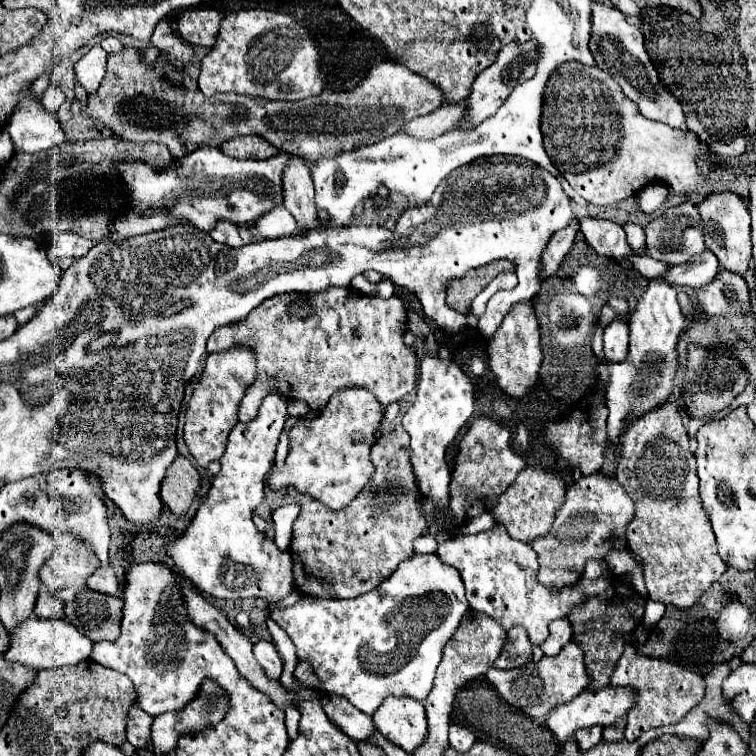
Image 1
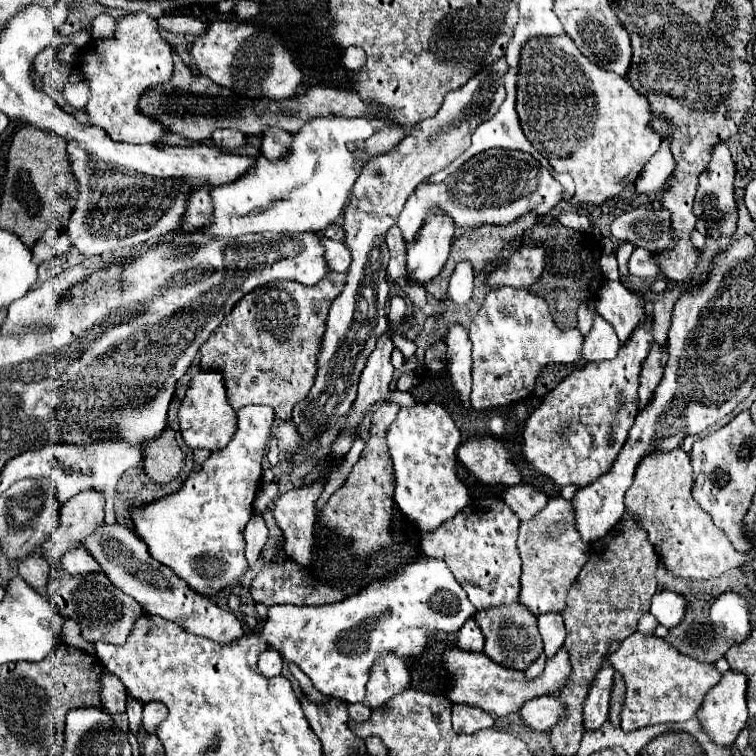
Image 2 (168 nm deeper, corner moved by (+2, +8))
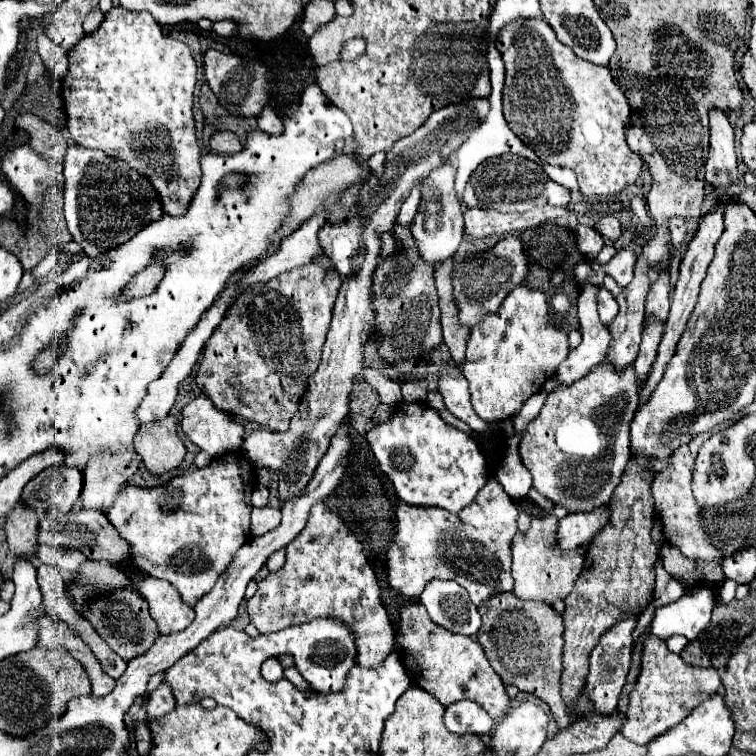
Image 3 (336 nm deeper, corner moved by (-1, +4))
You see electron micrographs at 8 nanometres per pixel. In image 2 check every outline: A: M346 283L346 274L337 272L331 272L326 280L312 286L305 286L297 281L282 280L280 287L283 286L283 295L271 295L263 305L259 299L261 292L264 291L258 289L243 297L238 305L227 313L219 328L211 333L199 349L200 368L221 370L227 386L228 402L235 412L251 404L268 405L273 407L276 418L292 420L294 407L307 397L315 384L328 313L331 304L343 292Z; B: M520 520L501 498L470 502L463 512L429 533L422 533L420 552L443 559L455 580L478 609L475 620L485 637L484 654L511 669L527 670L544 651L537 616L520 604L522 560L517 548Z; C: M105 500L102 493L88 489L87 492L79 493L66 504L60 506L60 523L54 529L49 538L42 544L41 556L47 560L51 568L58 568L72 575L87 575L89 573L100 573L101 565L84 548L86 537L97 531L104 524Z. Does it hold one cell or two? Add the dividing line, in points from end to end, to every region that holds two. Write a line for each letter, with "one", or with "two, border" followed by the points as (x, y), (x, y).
A: one
B: two, border (519, 604), (506, 603), (500, 604), (497, 607), (478, 610)
C: two, border (83, 548), (72, 548), (61, 559), (62, 569)

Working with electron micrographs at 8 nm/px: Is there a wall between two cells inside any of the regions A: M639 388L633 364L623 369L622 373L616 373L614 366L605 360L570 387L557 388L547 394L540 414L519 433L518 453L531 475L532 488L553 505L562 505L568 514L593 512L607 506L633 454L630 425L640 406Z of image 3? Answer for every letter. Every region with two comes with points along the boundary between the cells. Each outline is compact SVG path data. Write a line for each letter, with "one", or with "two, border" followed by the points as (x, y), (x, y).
A: one

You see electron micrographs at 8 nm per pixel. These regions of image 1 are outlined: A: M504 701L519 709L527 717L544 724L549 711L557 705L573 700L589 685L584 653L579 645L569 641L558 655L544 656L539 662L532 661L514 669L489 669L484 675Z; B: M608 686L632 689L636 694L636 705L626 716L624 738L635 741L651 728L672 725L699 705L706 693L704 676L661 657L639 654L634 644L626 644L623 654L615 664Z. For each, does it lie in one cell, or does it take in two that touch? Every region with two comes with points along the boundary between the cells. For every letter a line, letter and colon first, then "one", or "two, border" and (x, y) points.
A: one
B: one

